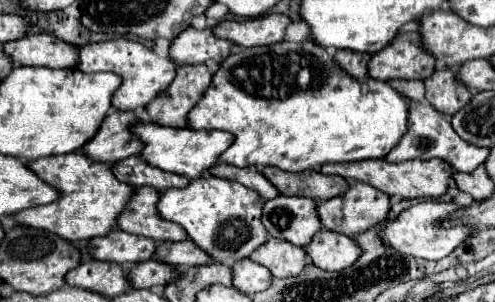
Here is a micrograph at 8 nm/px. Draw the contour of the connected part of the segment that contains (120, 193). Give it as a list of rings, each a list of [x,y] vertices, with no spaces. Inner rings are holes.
[[[70,152],[62,156],[46,156],[42,160],[34,160],[28,164],[42,180],[52,184],[60,190],[60,198],[46,206],[34,206],[16,214],[18,224],[26,224],[32,228],[54,232],[70,242],[76,240],[90,240],[94,236],[106,236],[116,222],[130,198],[134,196],[134,188],[126,182],[120,182],[114,172],[112,164],[94,162],[84,152]]]

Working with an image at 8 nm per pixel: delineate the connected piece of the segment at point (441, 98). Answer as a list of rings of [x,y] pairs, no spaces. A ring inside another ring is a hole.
[[[438,70],[426,78],[426,100],[444,114],[454,114],[458,108],[466,106],[472,98],[472,92],[454,76],[452,70]]]

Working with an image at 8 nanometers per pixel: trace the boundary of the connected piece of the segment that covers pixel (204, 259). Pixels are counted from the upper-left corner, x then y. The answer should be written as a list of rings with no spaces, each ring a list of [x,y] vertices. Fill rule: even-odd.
[[[192,240],[182,242],[160,242],[156,248],[158,260],[172,266],[200,266],[210,264],[210,254],[198,248]]]

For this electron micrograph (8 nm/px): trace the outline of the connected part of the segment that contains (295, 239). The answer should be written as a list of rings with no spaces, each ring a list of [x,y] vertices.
[[[276,196],[272,200],[268,200],[264,204],[264,214],[262,214],[262,224],[266,226],[268,234],[286,242],[292,242],[296,246],[306,248],[306,244],[310,244],[314,232],[322,230],[322,222],[316,210],[318,202],[312,198],[304,198],[304,196]]]

